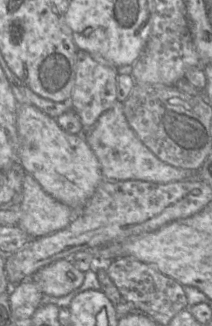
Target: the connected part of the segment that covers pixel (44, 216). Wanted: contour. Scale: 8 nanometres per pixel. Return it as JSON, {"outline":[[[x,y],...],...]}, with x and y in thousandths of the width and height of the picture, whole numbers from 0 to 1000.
{"outline":[[[142,537],[108,552],[104,650],[85,693],[146,730],[236,721],[311,699],[358,660],[325,632],[217,592]]]}

